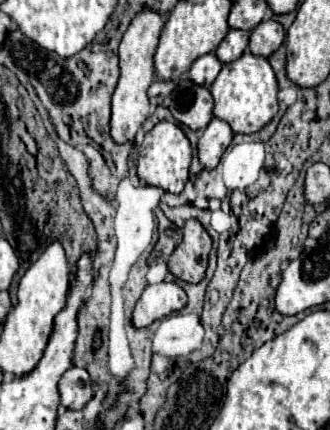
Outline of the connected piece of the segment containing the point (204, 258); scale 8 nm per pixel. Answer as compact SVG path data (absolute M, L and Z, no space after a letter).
M188 219L184 225L184 239L168 259L168 269L174 277L186 283L200 283L206 273L212 239L198 219Z

